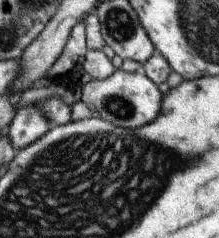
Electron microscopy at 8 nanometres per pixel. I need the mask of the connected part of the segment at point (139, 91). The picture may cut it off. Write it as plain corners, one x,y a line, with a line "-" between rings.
121,69
114,70
103,80
91,79
80,88
80,101
85,106
91,106
99,116
113,126
125,128
139,128
143,124
154,121
159,114
162,94
157,85
149,80
145,73
137,71
127,73

